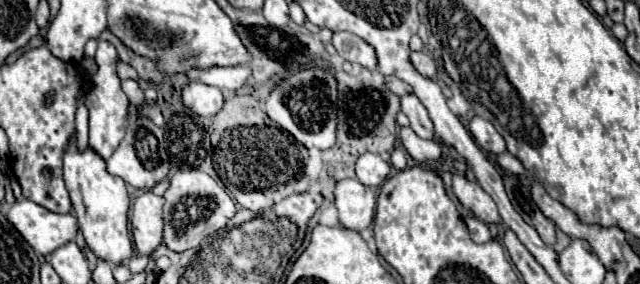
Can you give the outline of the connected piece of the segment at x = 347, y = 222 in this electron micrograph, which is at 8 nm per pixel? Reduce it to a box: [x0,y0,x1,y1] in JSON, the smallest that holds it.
[335,179,375,231]

